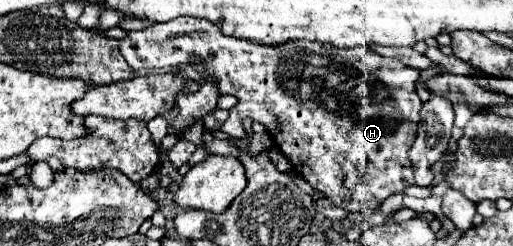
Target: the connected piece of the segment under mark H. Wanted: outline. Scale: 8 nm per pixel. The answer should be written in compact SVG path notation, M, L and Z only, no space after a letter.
M181 16L181 20L169 20L169 24L153 24L141 32L129 32L127 38L119 40L121 54L125 56L127 64L133 70L143 70L143 68L167 68L167 66L177 66L189 60L193 54L201 56L203 62L207 64L207 70L219 84L221 94L233 94L239 102L229 110L229 118L221 124L221 132L231 134L231 136L243 136L243 118L251 118L253 122L261 122L271 136L273 144L289 158L293 164L293 172L301 174L315 190L323 192L325 198L329 198L335 206L341 206L349 212L361 212L365 208L377 208L387 196L391 194L401 194L405 188L415 184L413 178L413 168L409 168L409 150L413 146L413 140L417 138L417 124L419 124L419 110L421 110L421 98L415 92L415 82L419 78L419 70L405 66L397 58L383 58L379 54L373 54L369 46L365 48L333 48L331 44L317 44L317 40L289 40L285 44L275 44L269 48L267 44L253 44L253 40L237 40L235 36L225 36L217 24L209 24L209 20L189 20L189 16Z

